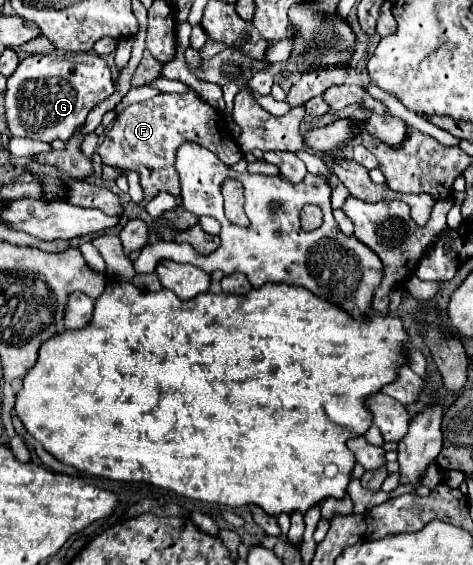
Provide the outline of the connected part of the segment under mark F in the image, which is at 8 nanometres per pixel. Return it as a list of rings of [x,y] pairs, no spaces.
[[[188,88],[184,94],[156,94],[146,102],[126,108],[118,114],[112,128],[106,132],[106,138],[98,146],[98,152],[102,162],[108,166],[138,170],[144,192],[142,208],[146,208],[146,204],[160,192],[180,196],[180,184],[174,170],[174,154],[176,148],[186,140],[208,146],[208,150],[212,150],[224,164],[236,164],[242,158],[238,144],[230,136],[224,114],[204,102],[194,92],[194,88]]]

